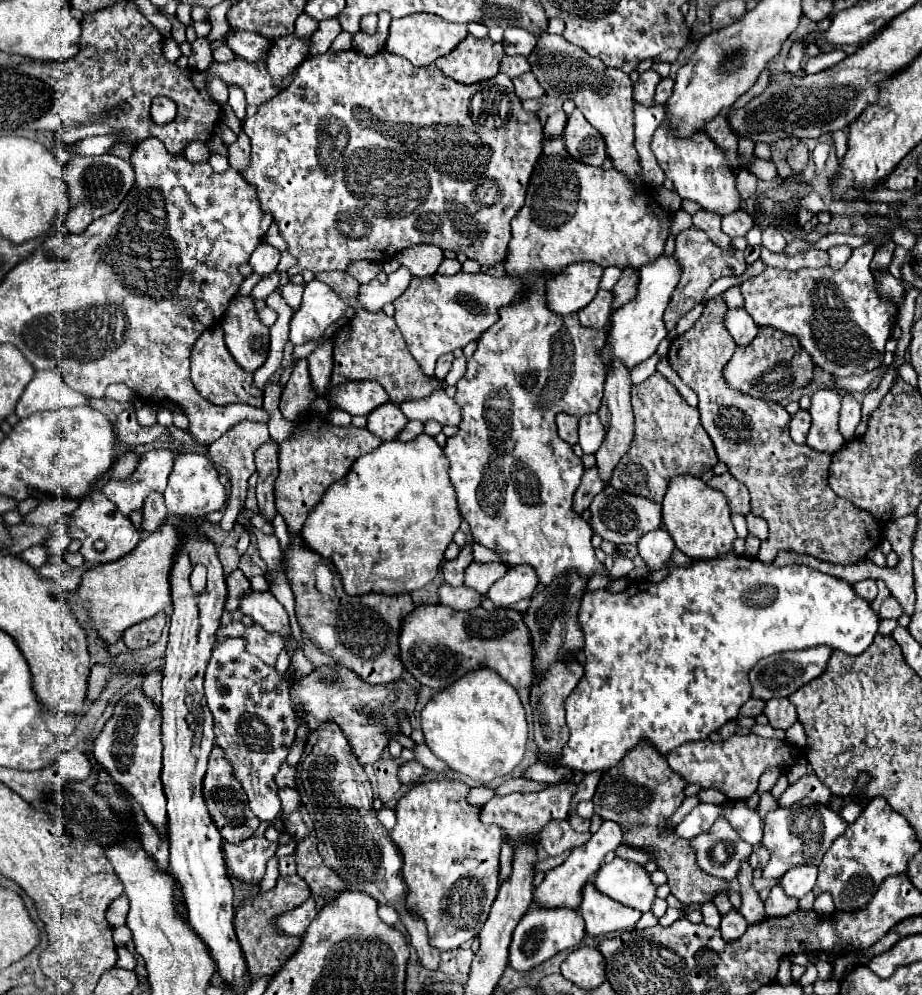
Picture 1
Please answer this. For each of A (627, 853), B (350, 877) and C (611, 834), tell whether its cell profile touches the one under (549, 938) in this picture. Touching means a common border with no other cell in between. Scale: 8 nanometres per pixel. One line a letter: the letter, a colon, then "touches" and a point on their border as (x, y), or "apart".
A: apart
B: apart
C: touches (554, 907)

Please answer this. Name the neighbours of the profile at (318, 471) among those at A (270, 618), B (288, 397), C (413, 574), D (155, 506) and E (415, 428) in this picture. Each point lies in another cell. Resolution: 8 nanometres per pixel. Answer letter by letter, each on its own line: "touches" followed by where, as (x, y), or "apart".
A: apart
B: touches (302, 415)
C: touches (336, 482)
D: apart
E: apart

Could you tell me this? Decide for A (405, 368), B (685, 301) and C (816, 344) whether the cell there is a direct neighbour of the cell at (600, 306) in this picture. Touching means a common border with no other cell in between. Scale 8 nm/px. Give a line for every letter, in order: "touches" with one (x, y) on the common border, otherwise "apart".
A: apart
B: apart
C: apart

